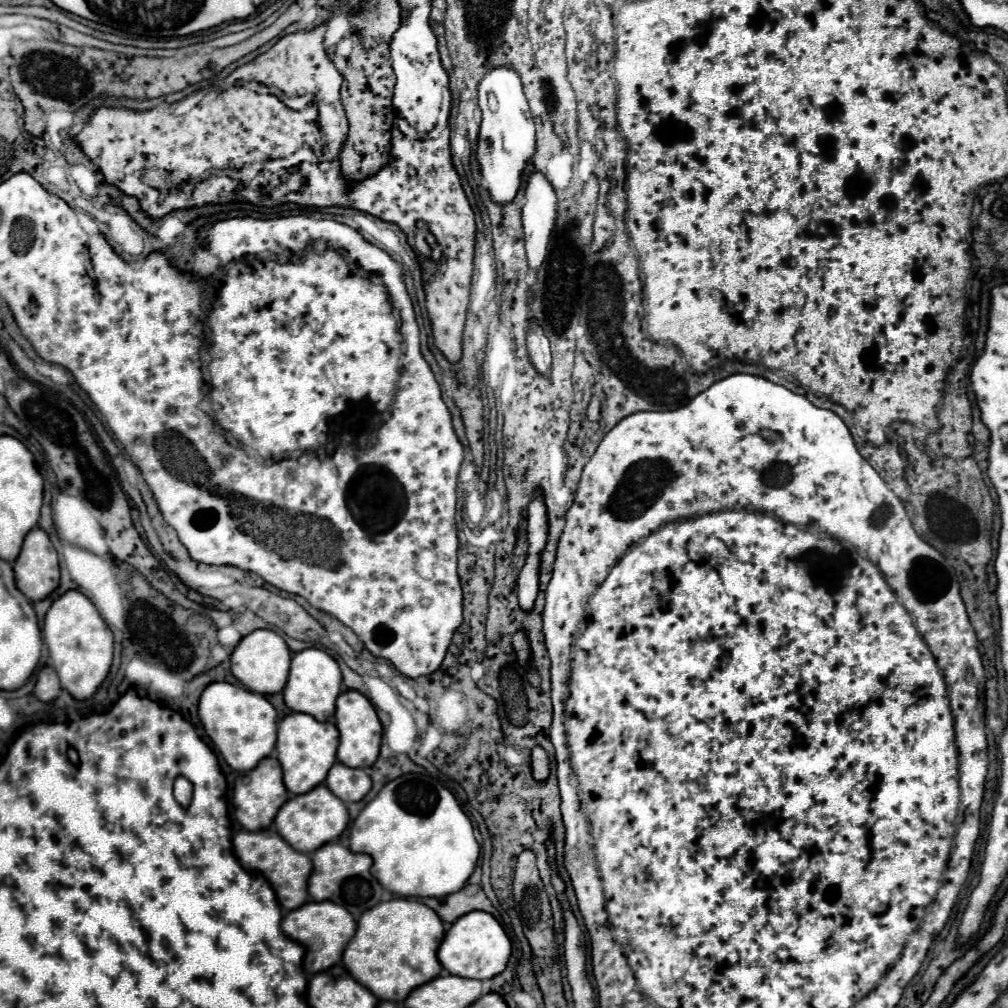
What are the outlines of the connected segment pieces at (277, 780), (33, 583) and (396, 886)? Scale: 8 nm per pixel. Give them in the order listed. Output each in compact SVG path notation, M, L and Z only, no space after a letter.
M265 757L255 769L249 773L243 773L235 781L233 789L233 805L235 805L235 817L237 821L249 829L249 831L261 831L267 829L281 805L289 799L289 793L283 785L283 773L281 773L281 763L275 757Z
M43 529L29 531L17 561L13 561L13 571L17 587L29 601L41 601L59 587L57 551Z
M407 773L389 781L351 827L351 851L373 857L373 877L401 897L447 897L471 877L479 843L453 793L431 775Z

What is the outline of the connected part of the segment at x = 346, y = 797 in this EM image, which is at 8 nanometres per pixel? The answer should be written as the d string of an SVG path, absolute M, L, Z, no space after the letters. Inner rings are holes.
M335 763L325 779L325 785L345 803L361 801L371 789L371 777L363 769Z

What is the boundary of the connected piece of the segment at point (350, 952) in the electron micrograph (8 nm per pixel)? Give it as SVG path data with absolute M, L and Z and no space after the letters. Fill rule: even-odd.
M391 899L361 915L357 921L357 933L343 953L343 963L351 977L365 985L377 999L401 1005L413 989L441 973L443 967L437 959L437 949L443 935L443 921L433 909L413 899Z

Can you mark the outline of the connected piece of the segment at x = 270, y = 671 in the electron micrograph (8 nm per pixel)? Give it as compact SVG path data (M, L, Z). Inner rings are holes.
M257 629L241 639L241 643L235 647L231 655L231 671L233 675L253 693L261 695L275 695L283 691L289 675L291 665L291 651L283 637L275 633L273 629Z

